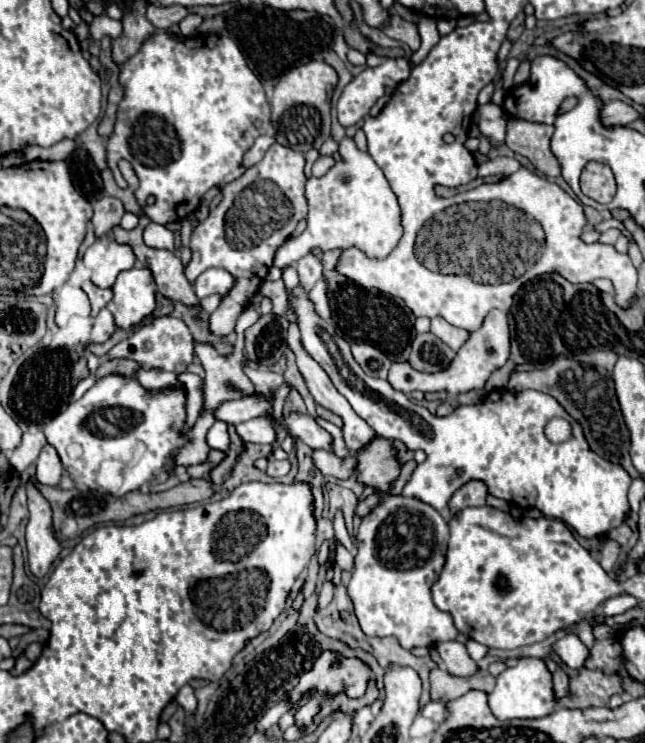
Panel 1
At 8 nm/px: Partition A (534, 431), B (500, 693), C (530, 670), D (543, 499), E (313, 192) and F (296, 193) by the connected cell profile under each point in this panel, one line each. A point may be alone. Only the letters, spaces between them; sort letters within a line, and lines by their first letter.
A D
B C
E
F

